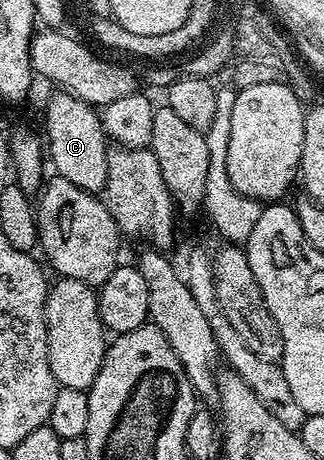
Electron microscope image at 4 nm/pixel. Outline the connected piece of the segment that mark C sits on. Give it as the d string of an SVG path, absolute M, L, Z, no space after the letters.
M54 92L46 106L46 134L48 162L54 165L53 173L76 184L76 188L97 195L108 180L108 139L99 111L84 100L65 92Z

